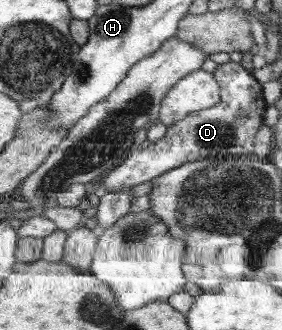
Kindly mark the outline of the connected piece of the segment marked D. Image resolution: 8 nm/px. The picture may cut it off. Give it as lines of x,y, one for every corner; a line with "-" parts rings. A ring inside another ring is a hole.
231,61
216,65
212,74
220,85
220,102
211,108
190,113
171,127
166,127
164,136
156,140
156,143
151,143
146,148
131,148
118,167
98,179
106,193
151,181
181,164
193,163
214,154
250,154
257,132
262,128
264,100
260,84
240,64
-
242,111
247,112
245,118
237,116

